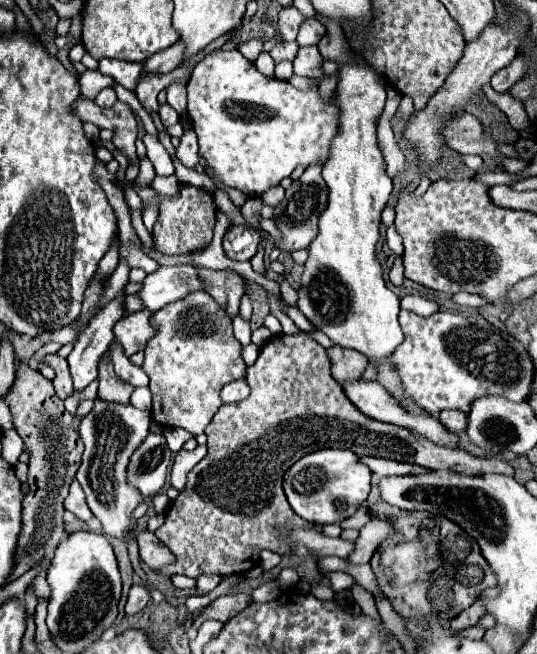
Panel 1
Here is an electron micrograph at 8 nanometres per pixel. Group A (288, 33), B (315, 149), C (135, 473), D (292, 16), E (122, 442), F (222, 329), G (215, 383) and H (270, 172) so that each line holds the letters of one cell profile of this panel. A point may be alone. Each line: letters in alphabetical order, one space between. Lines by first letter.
A D
B H
C
E
F G

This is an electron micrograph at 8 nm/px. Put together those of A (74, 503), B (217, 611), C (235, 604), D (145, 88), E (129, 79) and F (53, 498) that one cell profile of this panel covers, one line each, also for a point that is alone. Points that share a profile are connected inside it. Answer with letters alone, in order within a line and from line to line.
A
B C
D
E
F

